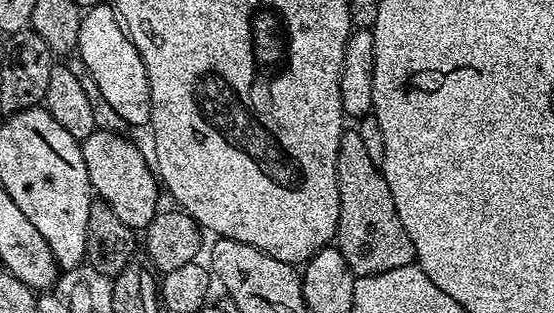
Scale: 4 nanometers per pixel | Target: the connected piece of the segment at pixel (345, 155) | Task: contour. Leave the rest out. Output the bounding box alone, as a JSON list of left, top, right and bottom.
[335,128,414,277]

